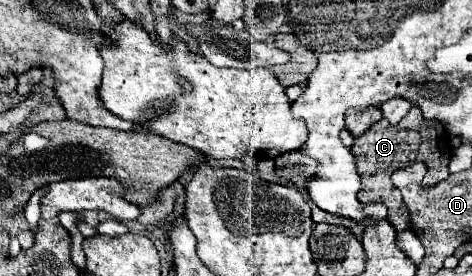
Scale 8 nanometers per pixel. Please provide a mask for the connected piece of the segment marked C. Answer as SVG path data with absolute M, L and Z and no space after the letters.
M412 106L412 110L396 126L388 124L384 118L380 122L376 122L362 138L354 140L352 154L356 158L358 174L362 178L358 200L386 204L388 206L388 222L396 230L410 230L410 212L402 200L400 190L390 180L392 172L400 170L404 166L410 166L412 162L424 162L428 168L428 172L424 176L426 186L436 186L438 182L442 182L450 176L448 162L452 156L452 146L450 146L448 134L440 122L430 122L430 120L422 118L422 112L418 112L416 106Z

